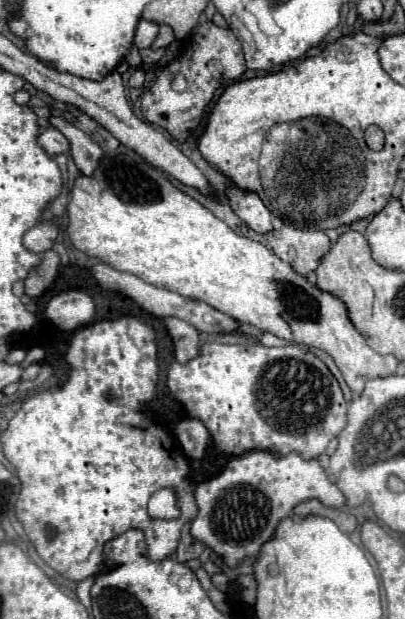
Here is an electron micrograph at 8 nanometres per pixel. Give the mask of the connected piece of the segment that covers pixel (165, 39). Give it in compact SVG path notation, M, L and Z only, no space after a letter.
M163 24L163 26L159 28L159 34L157 34L155 42L151 44L151 48L153 48L153 50L157 50L157 48L165 48L165 46L169 46L173 40L175 40L173 30L171 30L169 26L165 26L165 24Z

